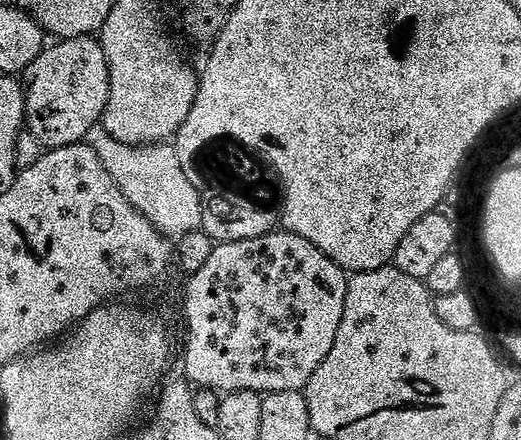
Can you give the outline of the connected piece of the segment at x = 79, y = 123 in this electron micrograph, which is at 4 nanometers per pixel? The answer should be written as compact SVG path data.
M93 37L67 39L50 46L31 64L27 72L25 88L25 113L27 127L46 148L66 147L89 138L92 127L102 122L105 106L109 100L109 66L100 42Z

